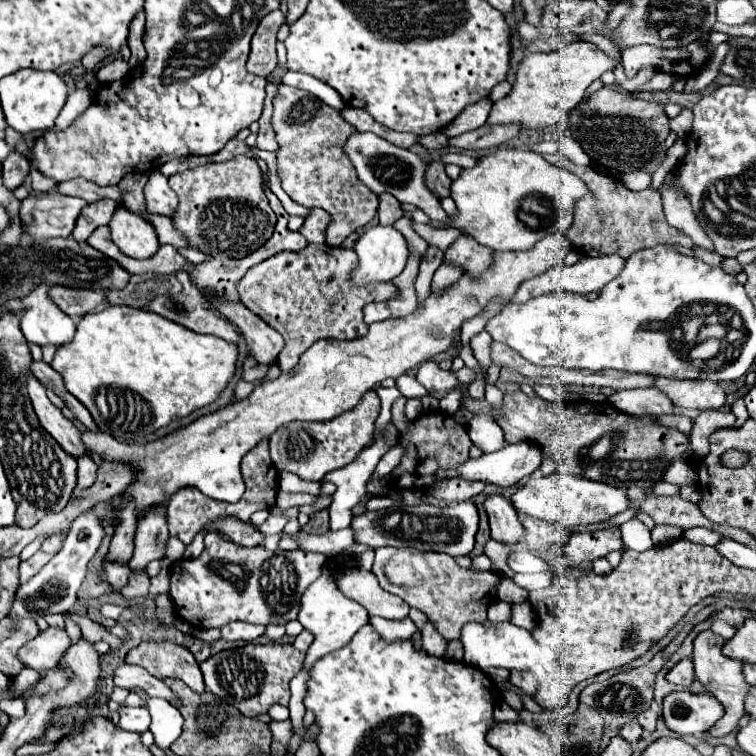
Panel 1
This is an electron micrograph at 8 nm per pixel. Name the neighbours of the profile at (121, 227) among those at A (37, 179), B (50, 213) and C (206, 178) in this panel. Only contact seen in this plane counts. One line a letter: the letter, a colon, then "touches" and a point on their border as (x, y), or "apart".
A: apart
B: apart
C: apart

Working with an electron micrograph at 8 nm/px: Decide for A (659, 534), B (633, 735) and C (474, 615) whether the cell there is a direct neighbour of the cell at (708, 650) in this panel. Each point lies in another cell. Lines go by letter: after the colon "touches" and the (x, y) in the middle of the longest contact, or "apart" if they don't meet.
A: apart
B: apart
C: apart

